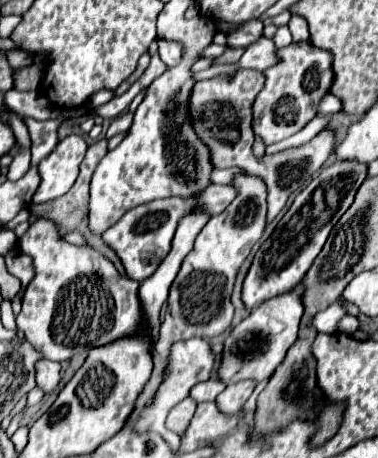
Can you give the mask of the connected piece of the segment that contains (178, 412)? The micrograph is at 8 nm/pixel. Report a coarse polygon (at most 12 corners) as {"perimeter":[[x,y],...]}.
{"perimeter":[[186,397],[168,413],[166,427],[182,435],[196,403]]}

